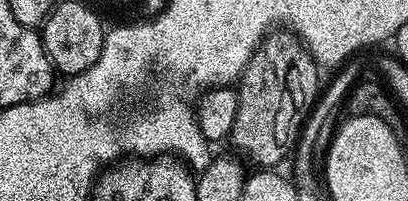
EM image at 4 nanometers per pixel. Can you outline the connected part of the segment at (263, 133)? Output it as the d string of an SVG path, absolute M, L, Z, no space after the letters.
M275 29L262 40L256 53L248 61L242 71L242 78L236 84L238 104L236 105L236 121L232 125L229 142L239 156L247 164L255 163L258 169L274 169L282 158L289 156L295 149L295 144L302 134L303 123L311 112L320 95L318 87L318 74L320 68L310 56L310 50L302 44L301 39L289 29Z

